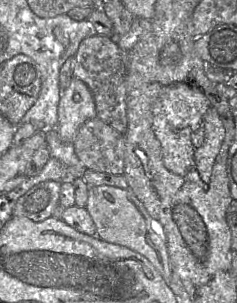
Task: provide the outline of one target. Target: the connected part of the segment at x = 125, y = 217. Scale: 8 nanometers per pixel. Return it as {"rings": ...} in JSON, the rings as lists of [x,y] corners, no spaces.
{"rings":[[[91,186],[86,209],[91,215],[97,236],[102,240],[128,247],[145,256],[168,282],[173,277],[165,235],[159,235],[152,228],[152,219],[141,201],[130,189],[116,186]]]}

